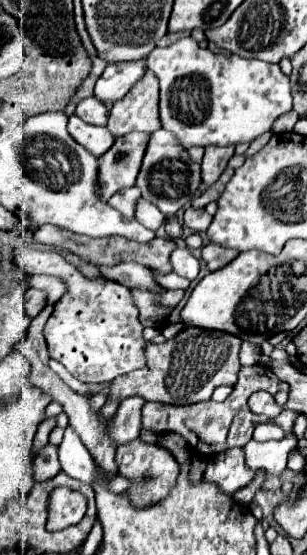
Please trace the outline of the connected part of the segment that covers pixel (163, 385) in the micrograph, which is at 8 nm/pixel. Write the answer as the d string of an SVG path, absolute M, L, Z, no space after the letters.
M188 327L180 335L176 335L170 341L164 341L160 345L148 341L146 343L146 365L138 371L132 371L128 375L116 377L108 383L108 401L122 401L128 397L142 397L148 401L160 401L160 403L172 403L172 405L184 405L184 403L198 403L212 397L212 391L220 385L236 385L238 379L238 349L242 339L236 335L220 333L220 331L204 331L198 327Z

